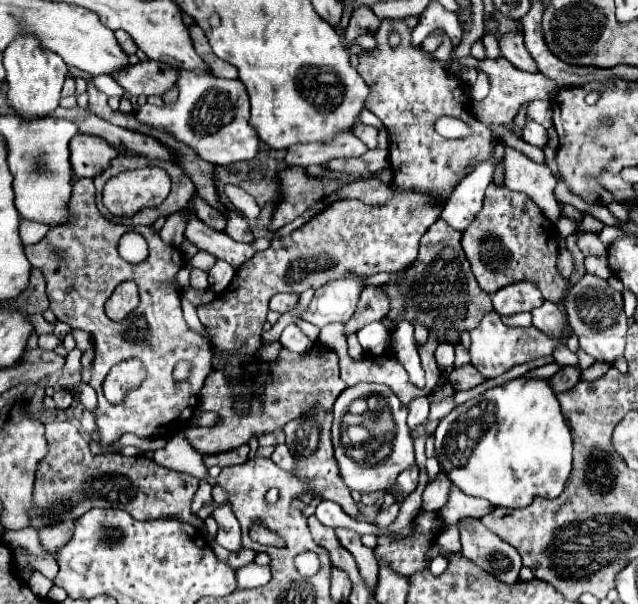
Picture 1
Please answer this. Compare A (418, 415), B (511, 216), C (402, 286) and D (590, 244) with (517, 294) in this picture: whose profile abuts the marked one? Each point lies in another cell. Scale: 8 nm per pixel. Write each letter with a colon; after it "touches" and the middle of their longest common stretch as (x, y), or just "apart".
A: apart
B: touches (519, 281)
C: touches (491, 302)
D: apart

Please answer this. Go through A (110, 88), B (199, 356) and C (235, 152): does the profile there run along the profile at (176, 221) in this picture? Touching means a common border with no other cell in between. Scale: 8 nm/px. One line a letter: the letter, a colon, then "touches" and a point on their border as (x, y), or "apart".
A: apart
B: touches (165, 243)
C: apart

